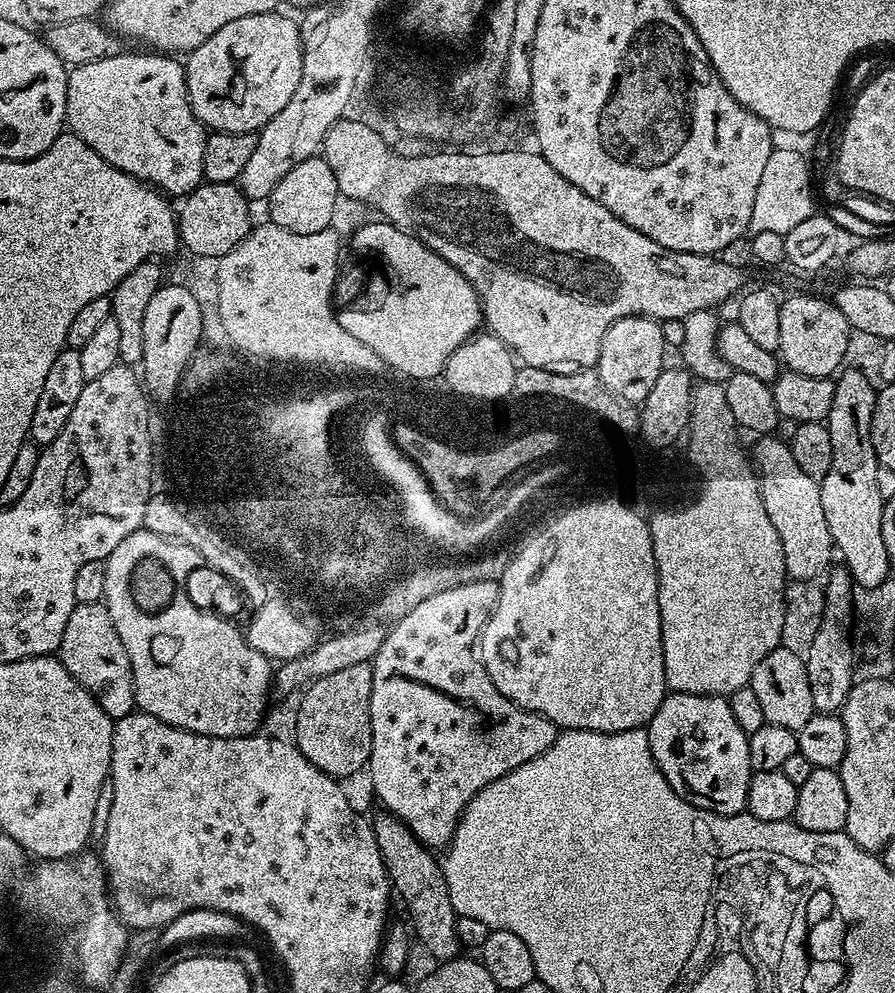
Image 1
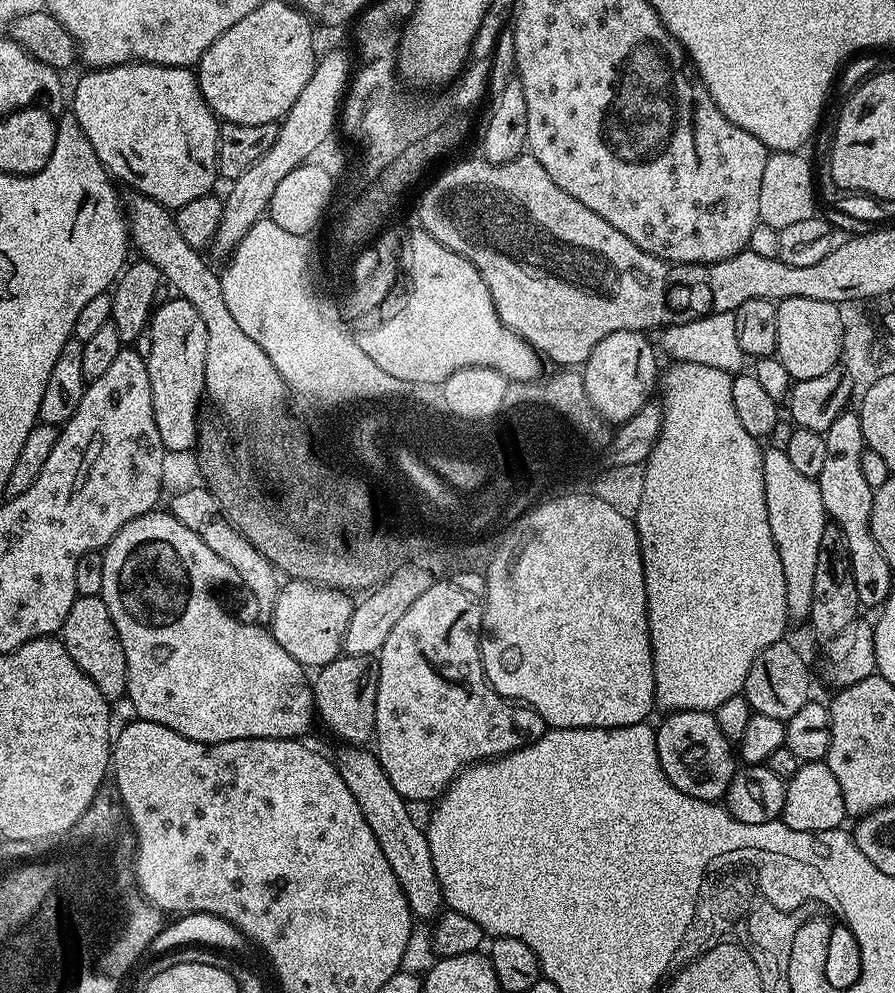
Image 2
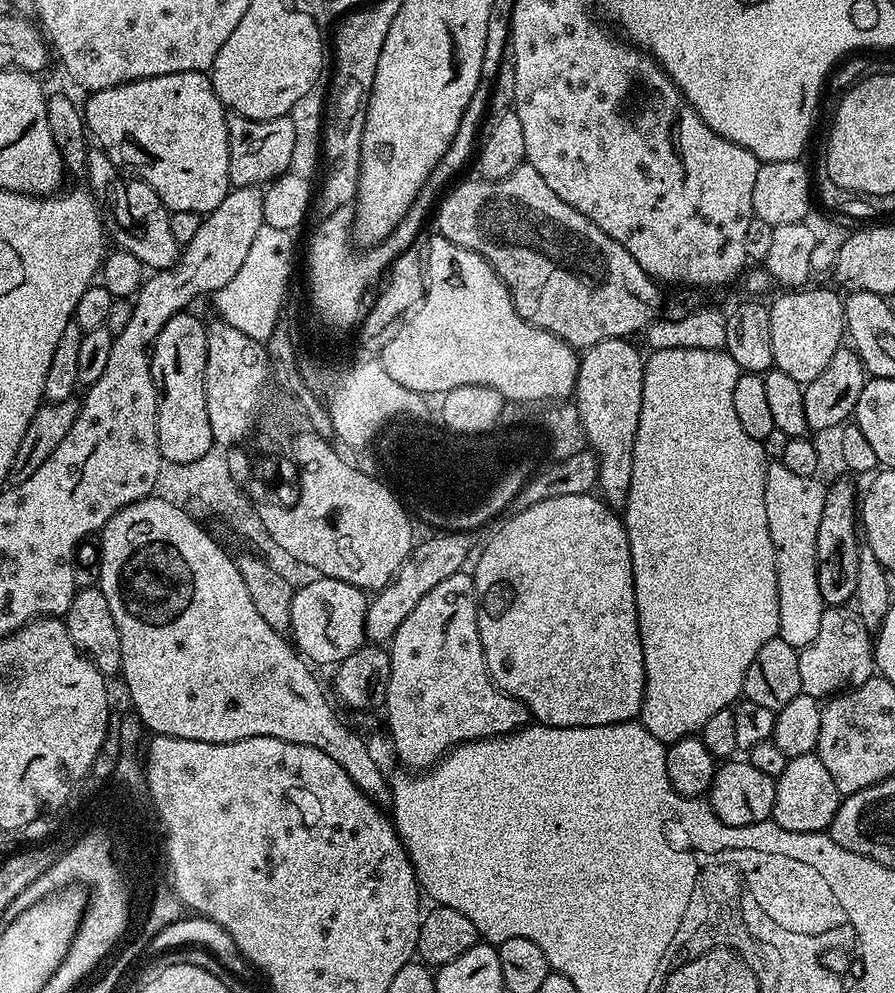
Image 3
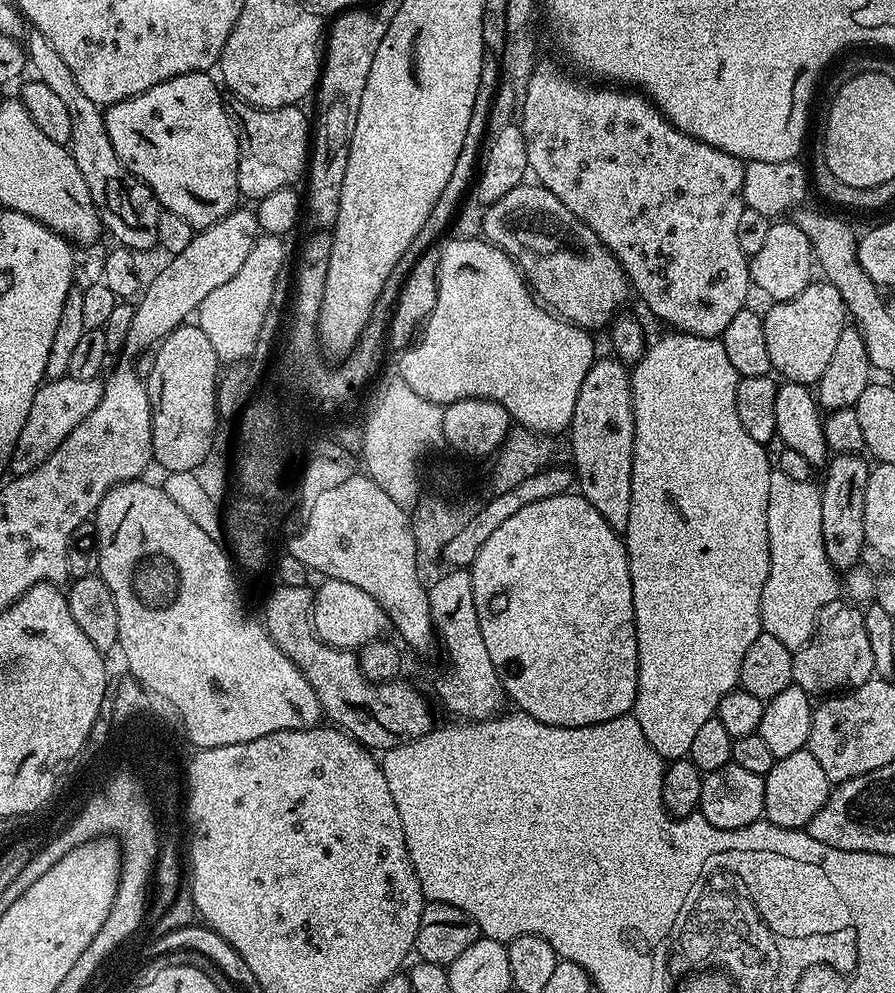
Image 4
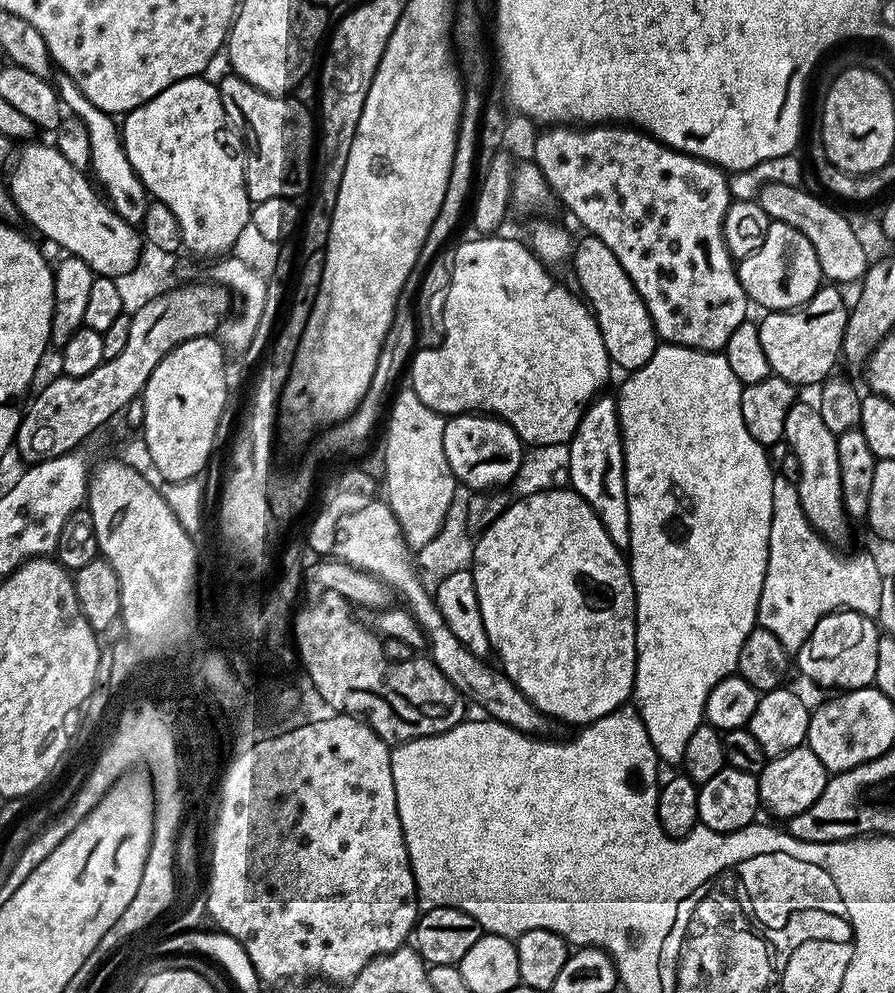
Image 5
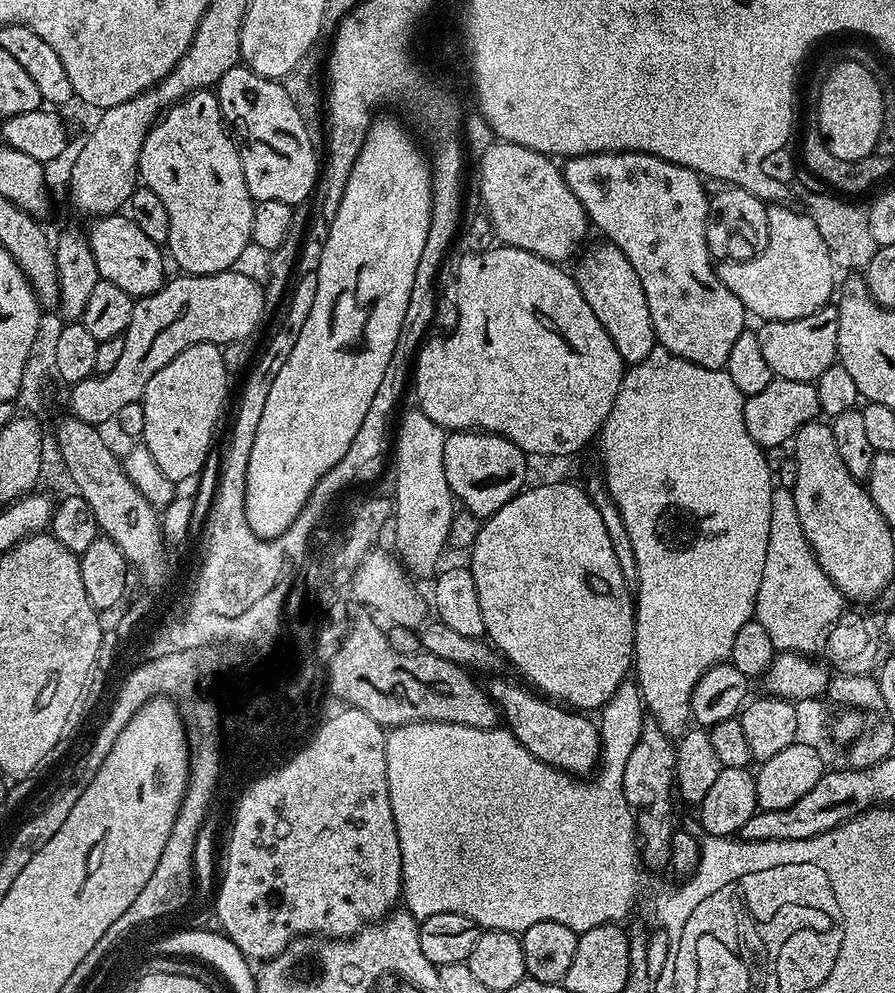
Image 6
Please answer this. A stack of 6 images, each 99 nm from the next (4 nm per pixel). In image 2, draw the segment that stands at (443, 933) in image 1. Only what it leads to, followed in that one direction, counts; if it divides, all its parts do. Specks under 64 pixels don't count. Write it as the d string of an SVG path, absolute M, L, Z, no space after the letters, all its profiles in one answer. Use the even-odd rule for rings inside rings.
M344 746L341 749L334 756L336 769L342 774L350 794L354 794L354 802L358 802L358 810L362 810L362 818L366 818L366 826L374 830L374 838L378 838L378 846L382 846L382 854L386 854L386 862L390 862L390 870L394 870L394 876L406 894L406 902L413 917L417 921L431 921L440 915L444 896L440 892L438 874L434 870L434 858L430 858L425 829L416 825L408 809L411 808L409 801L404 800L398 790L394 790L375 751L364 746Z

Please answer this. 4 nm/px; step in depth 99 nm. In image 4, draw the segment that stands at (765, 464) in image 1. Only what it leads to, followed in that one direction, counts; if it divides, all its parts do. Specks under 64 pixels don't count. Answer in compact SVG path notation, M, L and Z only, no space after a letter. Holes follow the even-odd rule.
M774 470L770 474L770 494L766 502L766 530L770 542L770 574L766 586L762 586L760 621L763 631L777 638L793 652L812 639L819 612L827 603L841 599L838 569L826 558L822 542L822 498L820 488L811 479L798 482L788 475Z

